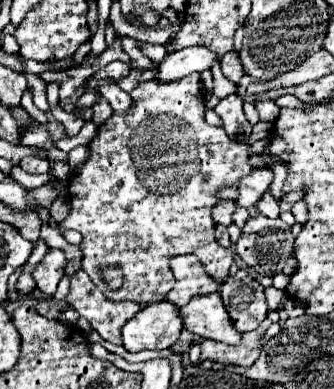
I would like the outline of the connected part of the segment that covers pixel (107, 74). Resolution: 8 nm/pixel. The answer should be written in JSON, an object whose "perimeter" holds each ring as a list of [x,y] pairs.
{"perimeter":[[[113,61],[108,64],[104,69],[100,69],[91,76],[88,80],[92,79],[113,79],[118,81],[119,79],[126,77],[131,70],[131,66],[121,62],[121,61]]]}

